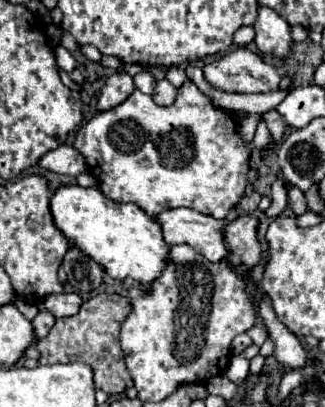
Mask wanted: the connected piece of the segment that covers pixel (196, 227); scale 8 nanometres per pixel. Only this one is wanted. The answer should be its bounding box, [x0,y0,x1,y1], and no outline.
[155,207,237,261]

